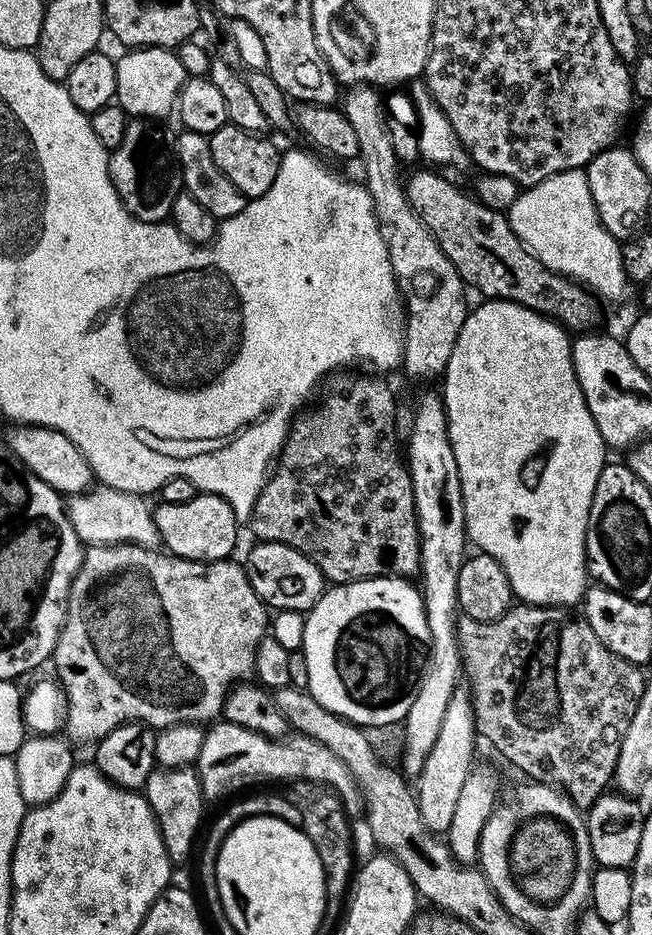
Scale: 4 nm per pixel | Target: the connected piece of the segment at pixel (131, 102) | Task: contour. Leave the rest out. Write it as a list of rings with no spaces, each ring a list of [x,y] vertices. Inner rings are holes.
[[[133,48],[116,60],[116,99],[129,117],[161,118],[173,115],[185,82],[182,62],[170,48]]]

